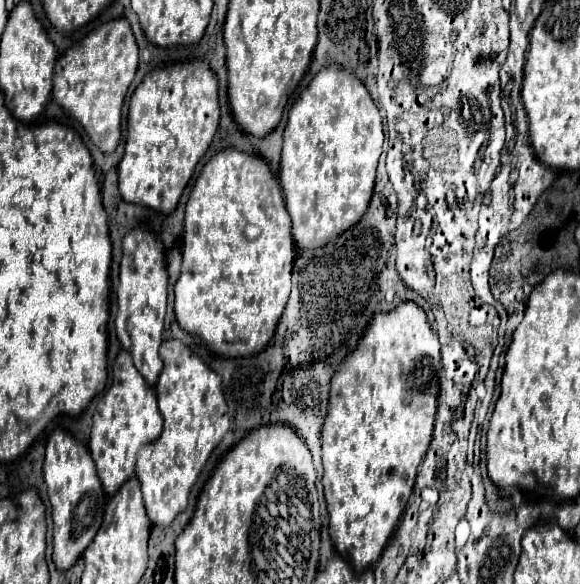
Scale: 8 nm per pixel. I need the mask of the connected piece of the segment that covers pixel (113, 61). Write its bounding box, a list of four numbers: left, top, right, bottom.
[53,18,139,153]

